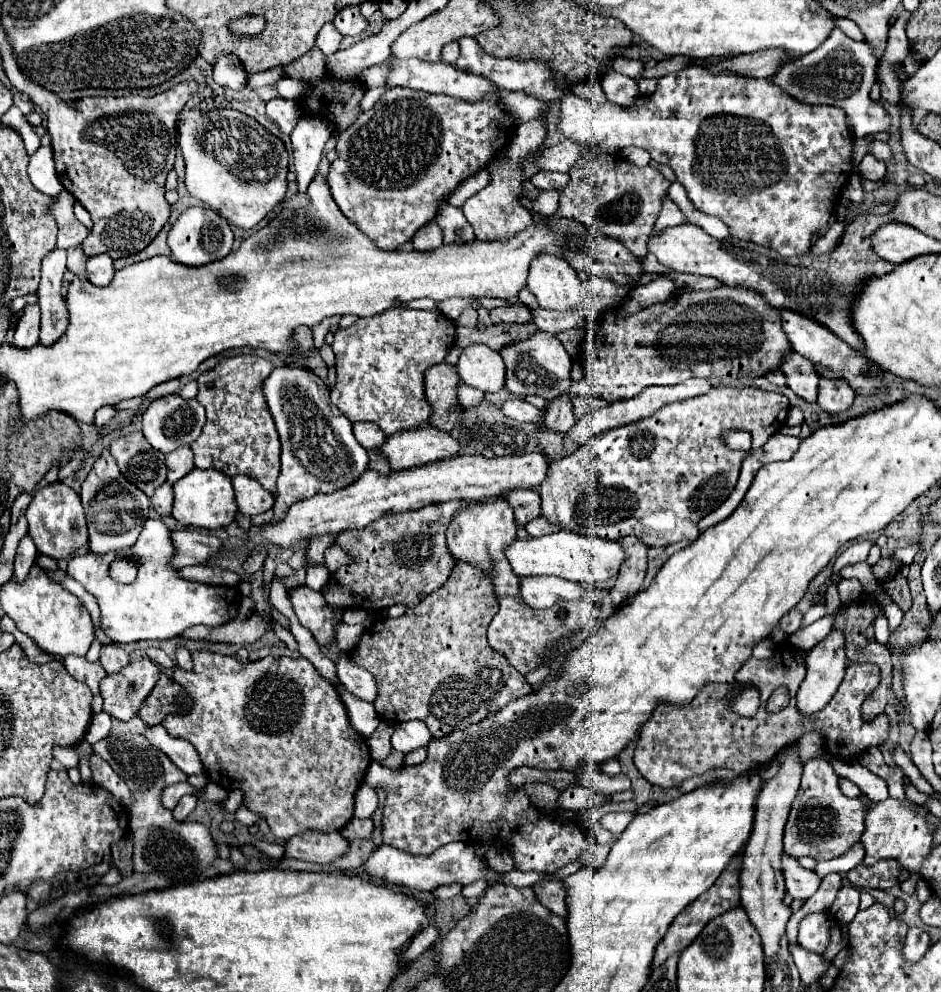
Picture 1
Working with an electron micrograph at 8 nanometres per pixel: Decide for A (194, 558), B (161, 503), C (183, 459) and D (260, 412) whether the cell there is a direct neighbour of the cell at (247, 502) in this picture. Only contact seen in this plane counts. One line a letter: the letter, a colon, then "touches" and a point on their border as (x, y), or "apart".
A: apart
B: apart
C: apart
D: touches (256, 480)

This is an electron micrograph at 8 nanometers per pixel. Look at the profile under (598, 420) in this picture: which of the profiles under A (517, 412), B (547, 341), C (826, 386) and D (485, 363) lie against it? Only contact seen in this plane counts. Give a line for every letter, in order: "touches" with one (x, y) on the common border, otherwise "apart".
A: apart
B: apart
C: apart
D: apart

